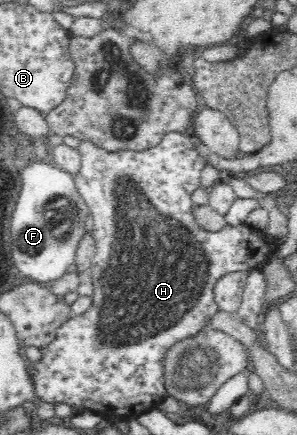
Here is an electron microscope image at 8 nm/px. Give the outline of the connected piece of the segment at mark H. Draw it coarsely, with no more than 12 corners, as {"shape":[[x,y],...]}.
{"shape":[[189,134],[81,139],[92,305],[29,363],[38,402],[137,419],[214,282],[273,237],[199,225]]}

